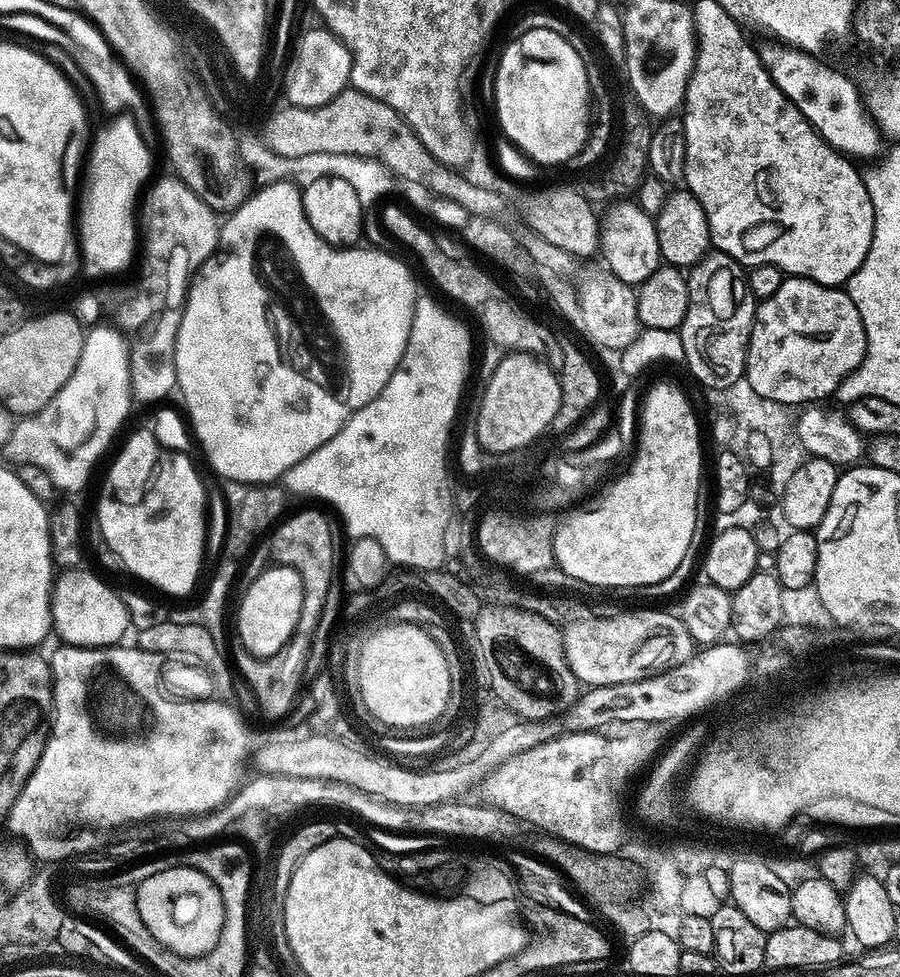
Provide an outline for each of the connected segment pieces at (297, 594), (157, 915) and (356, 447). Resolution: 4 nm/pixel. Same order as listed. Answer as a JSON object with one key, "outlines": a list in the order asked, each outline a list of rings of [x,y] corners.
{"outlines":[[[[271,566],[261,576],[252,580],[252,585],[244,592],[240,600],[240,609],[236,612],[235,635],[253,656],[265,657],[278,654],[282,646],[292,637],[298,626],[298,614],[302,614],[302,578],[293,568]]],[[[167,868],[135,885],[137,910],[146,930],[171,955],[207,956],[216,948],[224,925],[222,894],[206,874],[193,868]]],[[[421,295],[414,306],[410,338],[406,342],[406,350],[400,359],[400,366],[394,370],[394,374],[388,379],[386,386],[382,386],[380,393],[370,402],[366,402],[366,406],[362,406],[362,410],[355,412],[342,426],[342,430],[338,430],[338,434],[334,434],[334,438],[330,438],[330,442],[318,446],[318,450],[314,450],[306,458],[302,458],[302,462],[298,462],[291,470],[284,473],[282,477],[283,487],[289,493],[297,492],[300,496],[313,496],[316,500],[325,500],[326,503],[333,504],[336,507],[337,514],[344,519],[344,524],[348,527],[349,537],[376,536],[376,539],[384,544],[384,548],[388,549],[388,553],[396,558],[396,566],[418,568],[417,570],[439,569],[440,537],[443,535],[445,520],[448,520],[448,490],[445,487],[446,483],[450,481],[450,474],[448,474],[448,435],[452,432],[452,423],[455,422],[456,411],[460,408],[460,395],[464,392],[464,383],[468,380],[468,371],[471,368],[473,371],[472,336],[468,333],[467,326],[458,317],[451,316],[438,301]]]]}

